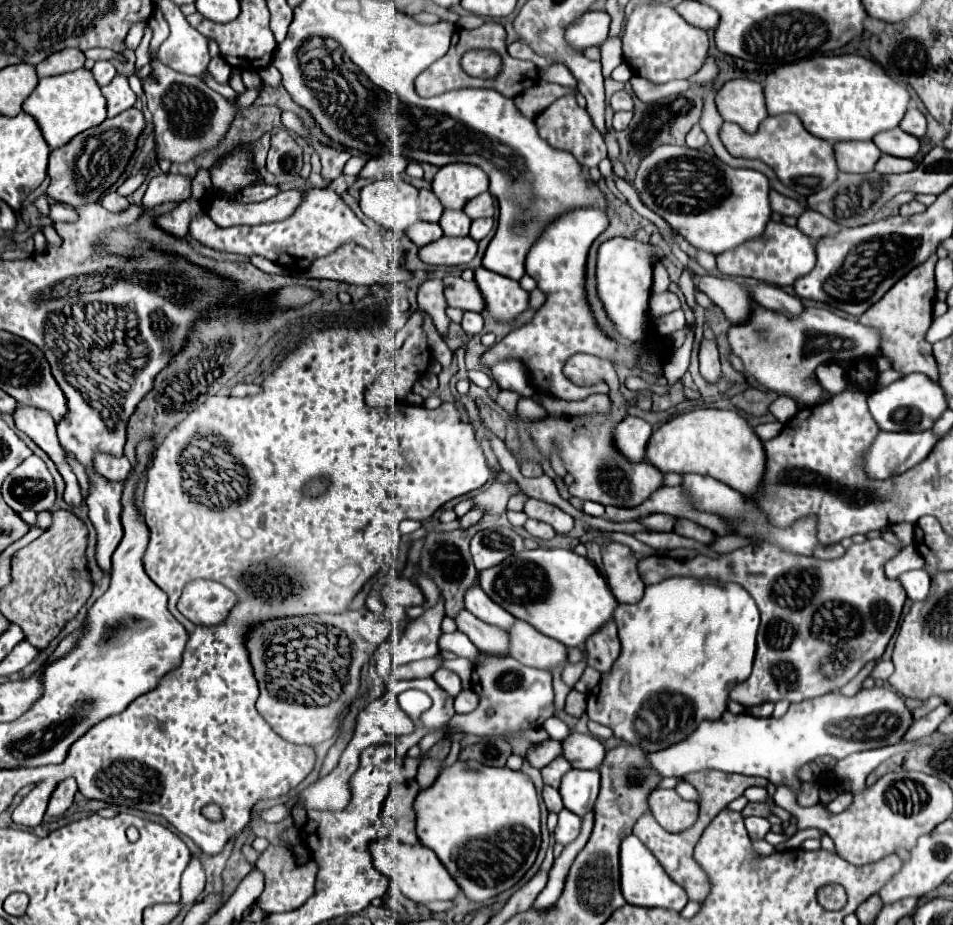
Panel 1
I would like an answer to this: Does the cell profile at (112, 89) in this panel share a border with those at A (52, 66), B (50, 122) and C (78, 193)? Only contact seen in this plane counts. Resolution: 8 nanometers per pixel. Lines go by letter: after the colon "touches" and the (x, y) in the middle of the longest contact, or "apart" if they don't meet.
A: apart
B: touches (105, 101)
C: touches (120, 112)

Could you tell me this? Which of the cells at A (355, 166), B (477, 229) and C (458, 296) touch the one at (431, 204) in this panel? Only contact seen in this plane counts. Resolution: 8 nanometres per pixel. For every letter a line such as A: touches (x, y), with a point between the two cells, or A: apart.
A: apart
B: apart
C: apart

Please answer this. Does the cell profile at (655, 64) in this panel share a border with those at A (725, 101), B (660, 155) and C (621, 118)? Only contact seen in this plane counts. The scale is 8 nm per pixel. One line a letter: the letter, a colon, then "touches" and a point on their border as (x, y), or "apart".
A: apart
B: apart
C: apart

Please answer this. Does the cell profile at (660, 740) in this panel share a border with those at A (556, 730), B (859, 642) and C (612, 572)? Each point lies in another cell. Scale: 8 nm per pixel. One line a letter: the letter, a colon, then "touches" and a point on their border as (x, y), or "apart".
A: apart
B: touches (750, 596)
C: touches (635, 602)

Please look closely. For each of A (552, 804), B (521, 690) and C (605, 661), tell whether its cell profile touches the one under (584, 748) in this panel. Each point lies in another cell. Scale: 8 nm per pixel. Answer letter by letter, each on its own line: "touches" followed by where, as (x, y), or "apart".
A: apart
B: apart
C: apart

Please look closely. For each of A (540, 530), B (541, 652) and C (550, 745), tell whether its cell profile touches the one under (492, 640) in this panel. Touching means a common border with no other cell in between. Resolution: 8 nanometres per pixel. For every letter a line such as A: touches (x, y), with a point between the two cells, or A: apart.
A: apart
B: touches (509, 642)
C: apart

